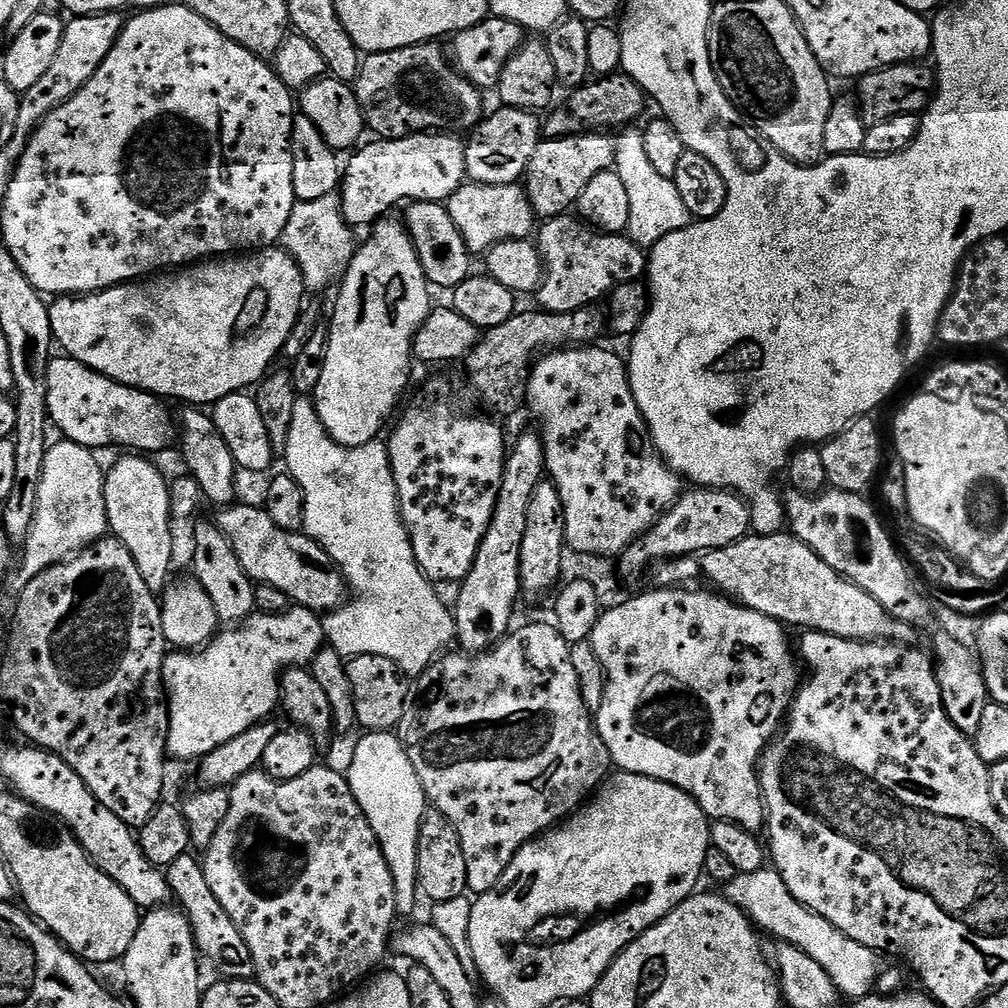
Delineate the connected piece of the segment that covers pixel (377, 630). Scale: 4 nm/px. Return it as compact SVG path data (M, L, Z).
M297 398L294 402L294 414L290 418L290 438L286 438L286 450L282 453L282 460L288 463L286 468L287 475L292 476L298 482L298 486L302 486L302 494L304 495L304 527L303 531L315 540L318 546L322 546L322 550L326 550L326 554L336 567L340 569L340 573L345 578L347 587L356 591L356 601L345 602L339 608L335 608L333 612L327 613L323 617L324 622L324 639L327 647L338 650L338 654L345 658L353 656L377 656L378 658L390 658L390 662L394 662L394 666L398 666L401 673L405 677L420 676L424 671L433 667L434 661L441 654L449 651L448 647L453 647L456 638L456 618L451 607L448 608L442 601L436 597L433 581L421 572L418 562L414 558L414 546L410 546L410 538L406 526L400 517L400 503L396 497L396 483L394 482L394 474L390 470L390 458L388 457L388 445L384 442L373 442L366 446L358 446L357 448L347 448L338 442L334 442L334 438L330 438L330 434L326 430L326 426L322 426L322 418L318 418L318 410L315 403L308 398Z

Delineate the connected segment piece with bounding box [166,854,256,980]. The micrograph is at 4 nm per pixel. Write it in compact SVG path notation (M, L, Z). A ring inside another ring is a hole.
M189 854L178 858L166 869L168 885L174 893L174 900L177 905L186 913L192 936L196 939L196 946L199 955L205 961L208 960L216 967L216 976L225 980L250 980L256 975L254 970L254 958L250 958L250 946L242 942L242 934L238 934L238 926L230 922L230 914L214 898L214 890L210 890L210 882L206 882L204 865L195 855Z

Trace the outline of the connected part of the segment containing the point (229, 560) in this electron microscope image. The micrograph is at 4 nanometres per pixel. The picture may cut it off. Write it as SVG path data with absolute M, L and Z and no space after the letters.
M201 519L197 523L194 537L195 553L190 568L202 590L210 594L210 602L214 602L214 614L218 614L221 625L235 626L241 620L247 620L256 612L256 584L246 574L246 570L242 570L242 562L238 562L234 546L230 546L220 527L211 519Z

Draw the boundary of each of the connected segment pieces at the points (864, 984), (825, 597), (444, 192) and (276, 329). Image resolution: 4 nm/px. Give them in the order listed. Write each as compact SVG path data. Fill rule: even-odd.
M766 866L755 875L737 875L735 880L723 885L722 894L747 914L749 920L761 933L769 932L770 935L776 936L772 938L777 941L798 946L798 950L814 958L814 962L818 962L818 966L822 966L822 970L830 974L830 980L834 982L834 986L838 986L841 997L848 999L849 996L849 1001L855 1002L863 996L873 995L882 971L882 964L876 961L879 960L878 954L862 946L862 942L854 942L846 938L846 934L830 926L826 918L802 906L802 902L798 902L798 898L794 898L794 894L786 890L786 882L782 882L780 875L771 867ZM755 884L756 896L752 896L752 887Z
M791 531L769 536L749 534L730 546L703 553L701 560L704 561L699 564L696 556L681 556L663 561L655 569L655 583L662 588L688 586L699 578L701 568L715 591L734 598L745 608L758 610L758 614L766 614L766 618L774 618L789 629L800 627L800 630L825 632L838 638L911 645L913 625L903 624L882 610L866 590L826 566L826 562Z
M412 133L406 139L370 142L352 154L342 172L338 207L349 227L369 227L402 201L446 202L465 183L465 141L453 133Z
M273 246L251 254L236 254L231 258L212 258L207 262L197 263L187 270L177 271L175 274L160 274L155 278L141 279L139 282L118 284L115 288L108 288L105 292L90 292L82 296L62 296L49 303L48 313L53 341L59 347L61 344L64 347L61 349L73 360L82 362L88 368L93 368L95 372L101 372L103 376L109 376L111 380L116 380L131 388L140 388L143 392L150 392L154 396L167 398L169 401L185 400L183 403L188 406L211 406L230 394L243 392L259 385L260 381L268 375L273 367L272 359L283 353L284 344L292 335L292 328L300 319L302 305L305 303L304 296L306 297L306 289L294 257L283 247Z

